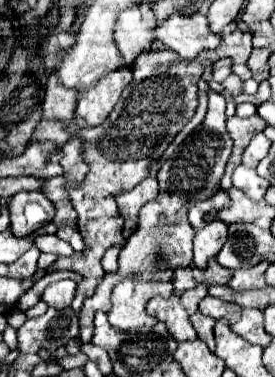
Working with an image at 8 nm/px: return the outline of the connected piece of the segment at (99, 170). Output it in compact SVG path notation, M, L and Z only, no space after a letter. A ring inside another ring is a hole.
M232 31L222 37L220 45L214 51L202 51L196 59L182 59L176 51L164 49L164 51L144 51L136 57L132 65L134 79L130 87L122 93L118 105L108 115L108 119L98 127L78 127L78 123L70 123L68 127L62 125L62 121L56 119L42 119L34 131L34 141L42 141L42 137L82 137L82 149L84 149L84 161L88 163L90 171L86 173L84 181L80 185L70 185L68 195L70 201L78 213L78 231L82 231L84 239L84 251L74 253L72 257L58 257L52 265L52 269L68 269L82 275L80 291L90 297L96 289L96 285L102 281L104 269L102 269L102 255L106 249L114 245L124 245L126 239L122 235L122 217L116 209L114 193L126 191L136 187L146 175L152 159L160 159L166 151L168 143L174 139L174 135L194 117L194 111L198 107L196 97L196 79L202 75L202 71L212 65L218 59L229 57L233 63L246 63L252 53L252 35L244 31Z

